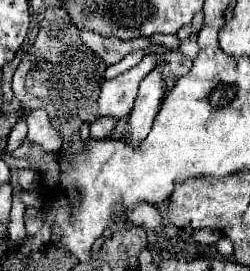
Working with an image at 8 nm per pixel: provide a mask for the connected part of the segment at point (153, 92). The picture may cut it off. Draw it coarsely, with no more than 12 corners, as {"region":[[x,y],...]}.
{"region":[[156,67],[142,79],[126,133],[134,145],[150,133],[164,95]]}

